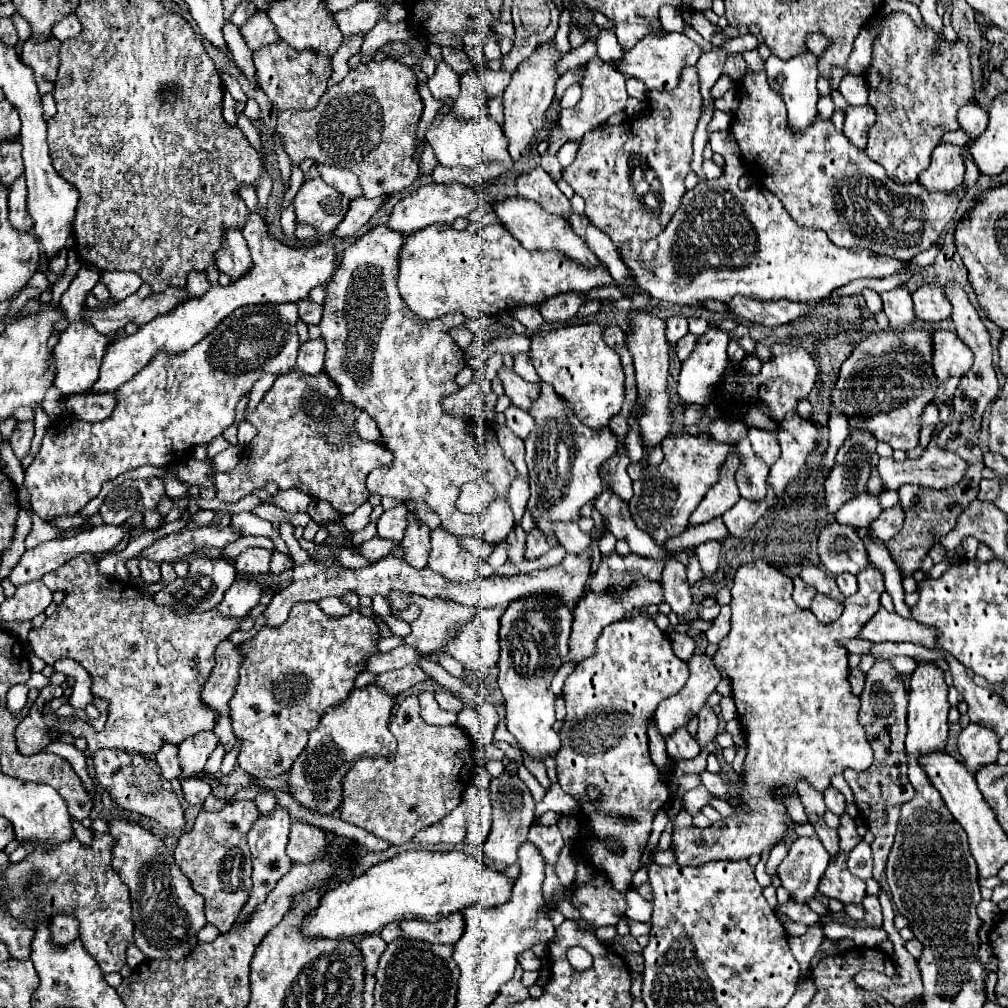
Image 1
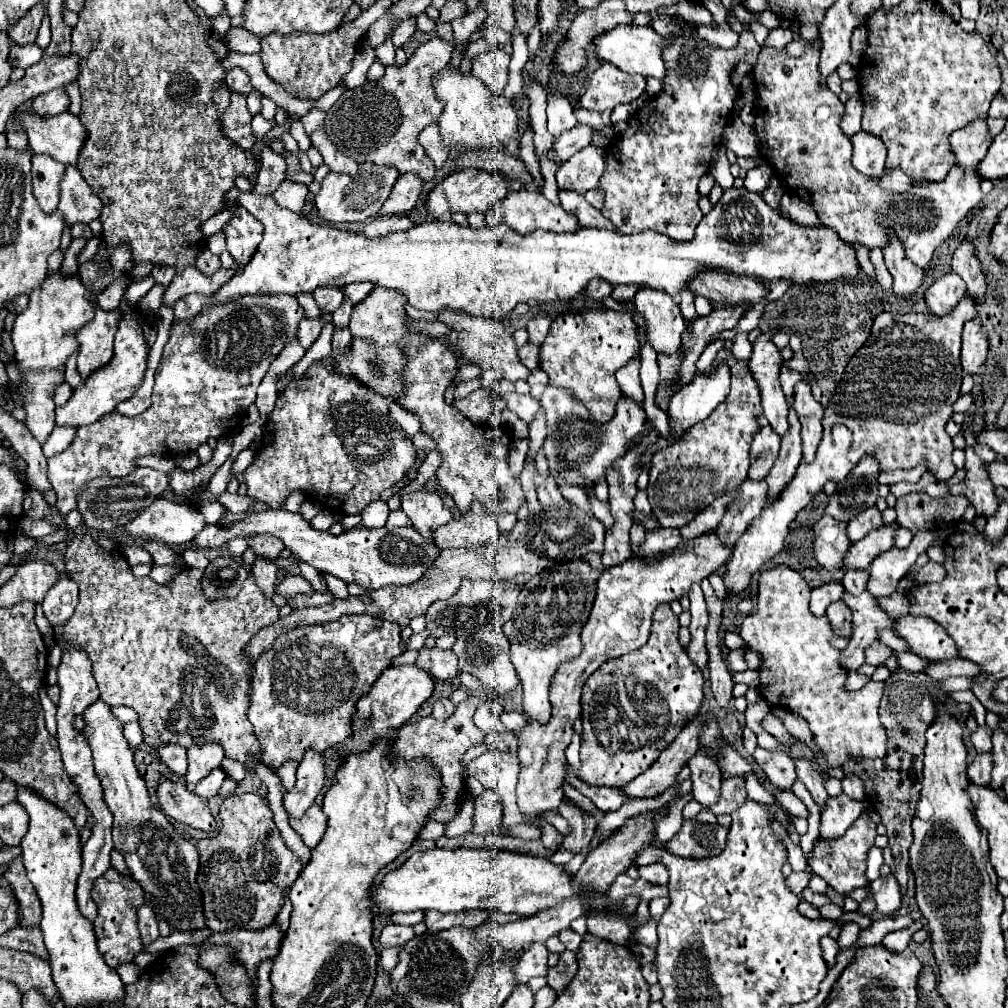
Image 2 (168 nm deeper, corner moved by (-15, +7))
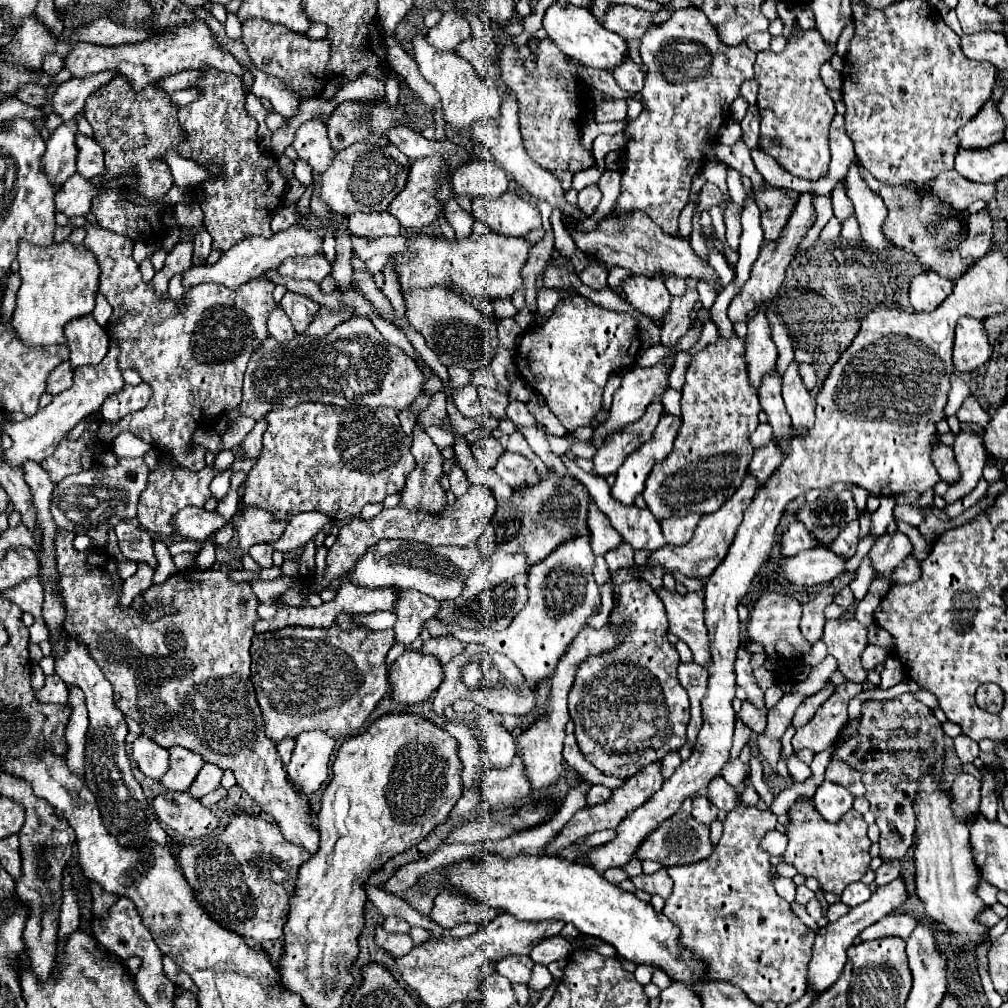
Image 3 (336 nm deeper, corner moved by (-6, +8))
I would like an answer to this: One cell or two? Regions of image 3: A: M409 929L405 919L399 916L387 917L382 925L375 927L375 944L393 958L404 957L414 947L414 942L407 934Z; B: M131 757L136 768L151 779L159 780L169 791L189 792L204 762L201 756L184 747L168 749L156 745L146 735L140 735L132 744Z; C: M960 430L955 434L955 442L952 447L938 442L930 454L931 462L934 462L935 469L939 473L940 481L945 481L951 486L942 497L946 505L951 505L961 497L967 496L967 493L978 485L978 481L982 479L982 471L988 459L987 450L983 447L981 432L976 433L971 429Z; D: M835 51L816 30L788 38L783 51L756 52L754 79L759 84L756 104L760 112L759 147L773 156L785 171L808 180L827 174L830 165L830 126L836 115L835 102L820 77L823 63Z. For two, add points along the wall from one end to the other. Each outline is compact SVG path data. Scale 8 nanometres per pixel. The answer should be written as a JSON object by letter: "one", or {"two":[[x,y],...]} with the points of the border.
{"A":{"two":[[382,925],[389,932],[406,933]]},"B":{"two":[[168,750],[168,769],[157,779]]},"C":{"two":[[952,447],[954,459],[959,469],[959,479],[950,485]]},"D":"one"}

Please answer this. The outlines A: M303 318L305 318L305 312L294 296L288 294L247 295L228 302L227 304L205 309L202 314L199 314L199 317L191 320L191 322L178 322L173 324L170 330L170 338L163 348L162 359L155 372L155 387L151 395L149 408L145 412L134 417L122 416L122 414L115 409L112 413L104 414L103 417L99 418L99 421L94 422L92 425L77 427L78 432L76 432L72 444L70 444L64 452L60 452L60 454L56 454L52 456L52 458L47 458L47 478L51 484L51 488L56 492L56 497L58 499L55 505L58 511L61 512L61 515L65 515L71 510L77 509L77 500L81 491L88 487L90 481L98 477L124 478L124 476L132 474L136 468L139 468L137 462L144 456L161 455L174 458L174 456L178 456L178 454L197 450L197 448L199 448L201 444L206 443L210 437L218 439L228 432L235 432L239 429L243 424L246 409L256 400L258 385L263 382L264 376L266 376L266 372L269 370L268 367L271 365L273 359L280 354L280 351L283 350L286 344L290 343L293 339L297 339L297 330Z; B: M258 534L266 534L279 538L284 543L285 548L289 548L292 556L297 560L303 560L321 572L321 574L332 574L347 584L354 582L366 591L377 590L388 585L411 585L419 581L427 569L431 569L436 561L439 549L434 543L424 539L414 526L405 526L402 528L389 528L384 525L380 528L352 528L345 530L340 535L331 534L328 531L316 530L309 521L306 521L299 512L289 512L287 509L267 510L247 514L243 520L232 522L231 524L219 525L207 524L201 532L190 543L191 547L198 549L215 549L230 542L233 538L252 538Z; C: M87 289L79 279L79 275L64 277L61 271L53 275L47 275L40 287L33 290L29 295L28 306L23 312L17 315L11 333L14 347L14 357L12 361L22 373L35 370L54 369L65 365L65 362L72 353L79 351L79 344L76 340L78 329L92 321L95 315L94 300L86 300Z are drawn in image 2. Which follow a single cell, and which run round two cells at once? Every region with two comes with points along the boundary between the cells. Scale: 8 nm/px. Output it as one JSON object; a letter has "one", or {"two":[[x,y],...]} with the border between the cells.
{"A":"one","B":"one","C":"one"}

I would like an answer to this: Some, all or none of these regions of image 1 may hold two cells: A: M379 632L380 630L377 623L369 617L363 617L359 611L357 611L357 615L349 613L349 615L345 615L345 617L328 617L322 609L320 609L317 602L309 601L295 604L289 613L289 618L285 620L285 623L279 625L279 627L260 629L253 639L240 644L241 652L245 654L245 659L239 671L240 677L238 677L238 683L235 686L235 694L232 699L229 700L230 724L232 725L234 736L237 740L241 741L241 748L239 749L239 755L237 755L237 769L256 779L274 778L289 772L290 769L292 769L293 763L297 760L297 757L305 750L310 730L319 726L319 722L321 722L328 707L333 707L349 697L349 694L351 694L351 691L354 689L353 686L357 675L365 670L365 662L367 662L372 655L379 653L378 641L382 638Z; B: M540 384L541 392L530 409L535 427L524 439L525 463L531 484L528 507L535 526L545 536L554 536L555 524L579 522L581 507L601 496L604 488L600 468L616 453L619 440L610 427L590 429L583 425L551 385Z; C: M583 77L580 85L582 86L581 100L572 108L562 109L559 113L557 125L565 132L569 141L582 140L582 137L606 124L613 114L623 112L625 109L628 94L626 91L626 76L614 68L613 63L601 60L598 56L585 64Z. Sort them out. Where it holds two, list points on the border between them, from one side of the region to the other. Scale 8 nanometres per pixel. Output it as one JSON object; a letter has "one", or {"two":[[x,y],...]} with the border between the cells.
{"A":"one","B":"one","C":"one"}

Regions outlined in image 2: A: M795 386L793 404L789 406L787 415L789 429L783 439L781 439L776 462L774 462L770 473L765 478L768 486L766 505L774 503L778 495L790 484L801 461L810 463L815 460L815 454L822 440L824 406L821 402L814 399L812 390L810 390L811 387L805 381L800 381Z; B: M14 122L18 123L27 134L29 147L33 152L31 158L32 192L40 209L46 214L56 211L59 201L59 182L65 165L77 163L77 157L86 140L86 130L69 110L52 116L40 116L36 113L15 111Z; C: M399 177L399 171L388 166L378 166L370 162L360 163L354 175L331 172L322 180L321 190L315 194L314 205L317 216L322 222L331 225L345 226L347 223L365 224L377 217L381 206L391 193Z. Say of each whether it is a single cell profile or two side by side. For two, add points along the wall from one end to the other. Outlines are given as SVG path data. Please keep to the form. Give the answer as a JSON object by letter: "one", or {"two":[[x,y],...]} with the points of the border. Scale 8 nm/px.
{"A":{"two":[[792,404],[800,425],[801,457],[803,460]]},"B":{"two":[[33,154],[46,153],[64,165]]},"C":"one"}

